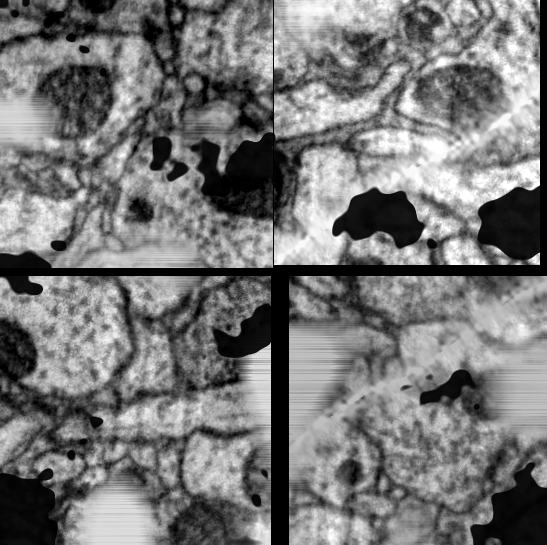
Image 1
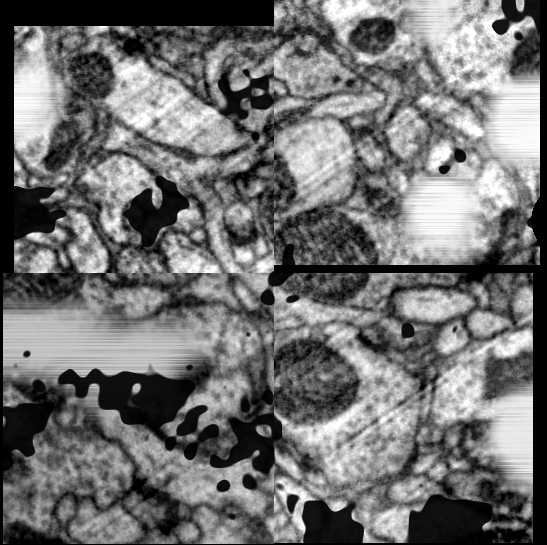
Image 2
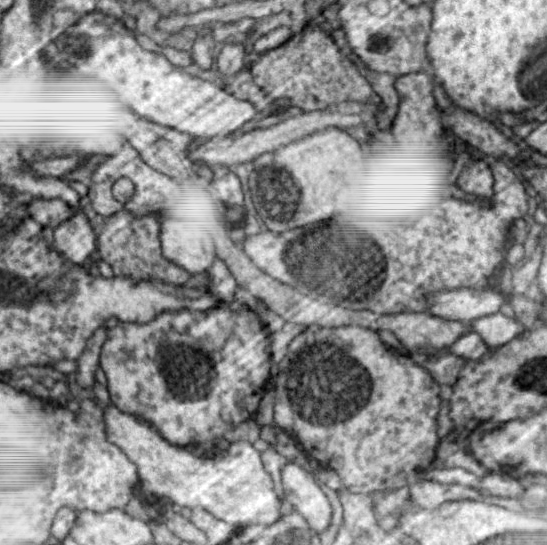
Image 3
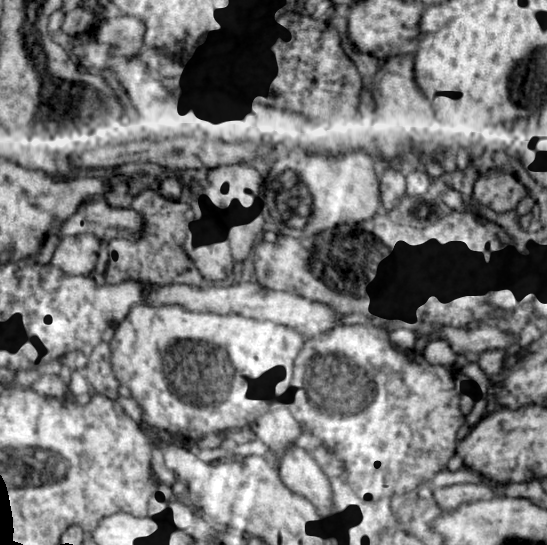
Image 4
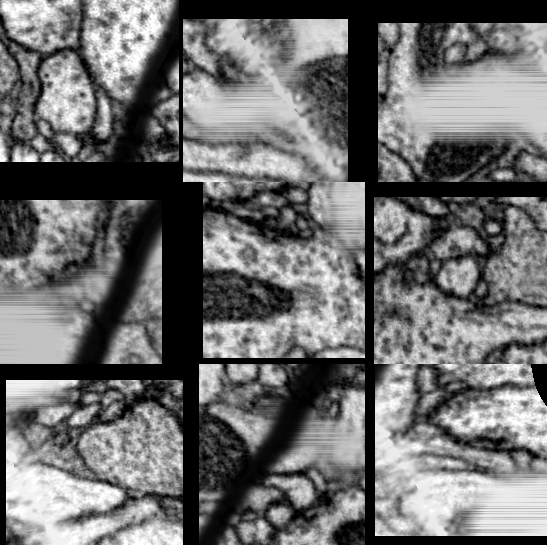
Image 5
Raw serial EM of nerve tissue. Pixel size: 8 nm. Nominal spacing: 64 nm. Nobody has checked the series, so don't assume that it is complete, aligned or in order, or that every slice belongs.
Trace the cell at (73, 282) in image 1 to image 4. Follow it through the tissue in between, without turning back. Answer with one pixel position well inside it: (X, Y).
(500, 50)

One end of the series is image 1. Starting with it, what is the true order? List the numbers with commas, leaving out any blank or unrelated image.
1, 4, 5, 3, 2

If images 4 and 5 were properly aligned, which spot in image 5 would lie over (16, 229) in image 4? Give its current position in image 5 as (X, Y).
(397, 257)

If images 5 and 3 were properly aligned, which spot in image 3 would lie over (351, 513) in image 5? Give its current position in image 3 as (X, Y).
(546, 351)

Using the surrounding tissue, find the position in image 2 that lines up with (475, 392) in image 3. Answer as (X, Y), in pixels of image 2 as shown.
(460, 390)

